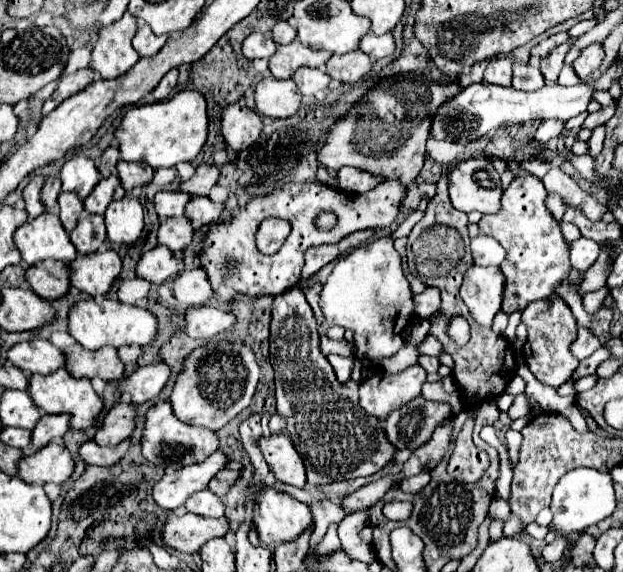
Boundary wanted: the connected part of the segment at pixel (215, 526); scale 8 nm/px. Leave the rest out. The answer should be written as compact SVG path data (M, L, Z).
M169 513L163 529L161 529L161 541L165 547L171 547L181 553L197 553L199 545L203 541L209 541L211 537L225 537L229 531L229 521L225 517L209 519L199 515L175 515Z

